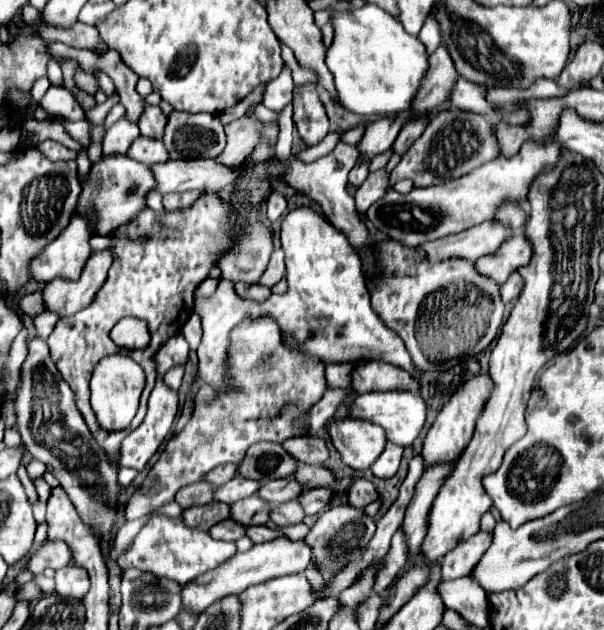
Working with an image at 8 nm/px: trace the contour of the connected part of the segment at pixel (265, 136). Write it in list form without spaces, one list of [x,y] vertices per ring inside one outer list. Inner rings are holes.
[[[243,116],[243,118],[227,124],[225,134],[227,134],[227,146],[221,154],[221,158],[217,158],[217,162],[225,164],[225,166],[237,166],[245,158],[249,158],[253,154],[255,146],[259,146],[261,142],[275,146],[277,136],[279,136],[279,124],[277,122],[259,124],[259,120]]]

